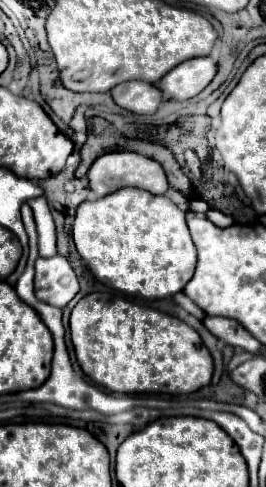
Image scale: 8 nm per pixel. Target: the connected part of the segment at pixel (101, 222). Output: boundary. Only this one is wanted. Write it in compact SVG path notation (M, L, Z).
M125 187L99 200L83 202L77 208L73 240L79 256L89 264L93 276L101 284L119 290L125 296L143 300L163 300L181 292L195 274L197 250L185 222L185 212L179 210L167 196L155 196L141 188Z

